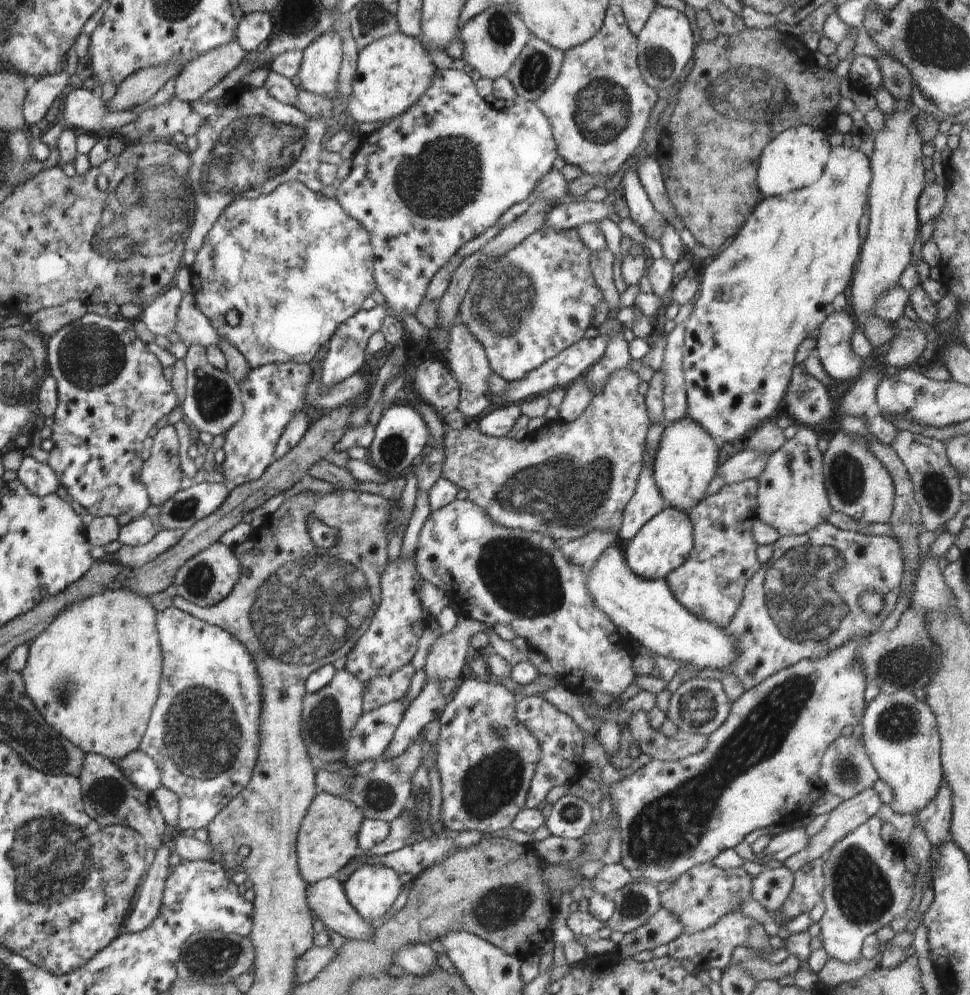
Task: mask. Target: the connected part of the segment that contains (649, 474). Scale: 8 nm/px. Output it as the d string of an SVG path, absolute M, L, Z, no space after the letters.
M643 466L635 493L623 510L621 527L617 530L617 536L624 540L632 540L644 524L665 507L653 472Z

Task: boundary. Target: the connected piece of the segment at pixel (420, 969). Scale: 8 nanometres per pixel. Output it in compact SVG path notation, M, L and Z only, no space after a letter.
M426 944L408 945L395 956L395 966L406 970L407 974L425 977L438 968L436 953Z

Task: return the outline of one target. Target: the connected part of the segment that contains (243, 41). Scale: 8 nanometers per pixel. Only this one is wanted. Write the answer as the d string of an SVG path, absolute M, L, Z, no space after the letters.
M270 13L244 15L237 23L235 40L246 52L258 51L270 38L272 26Z

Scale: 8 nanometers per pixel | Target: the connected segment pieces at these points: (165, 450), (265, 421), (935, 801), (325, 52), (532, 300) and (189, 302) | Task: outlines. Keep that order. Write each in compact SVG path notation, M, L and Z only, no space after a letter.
M174 425L158 429L148 450L149 457L144 461L142 483L146 485L152 508L170 500L182 488L184 476L180 469L178 455L178 435Z
M306 363L269 364L252 369L248 376L238 383L243 415L225 434L225 460L221 464L222 474L228 482L238 486L258 480L268 465L272 464L273 454L284 427L305 404L304 391L312 373Z
M946 779L940 784L937 795L918 813L915 818L928 840L939 847L952 840L950 834L952 818L952 795Z
M339 32L322 34L303 50L298 71L299 88L315 95L333 94L343 57L343 38Z
M576 229L538 230L504 256L477 268L464 293L459 315L484 347L490 368L500 378L506 382L523 379L531 370L585 338L584 334L592 326L597 306L604 303L603 292L596 284L590 268L591 253Z
M192 293L183 295L180 301L175 332L187 347L191 344L200 344L208 348L217 345L221 339L208 317L197 307Z

